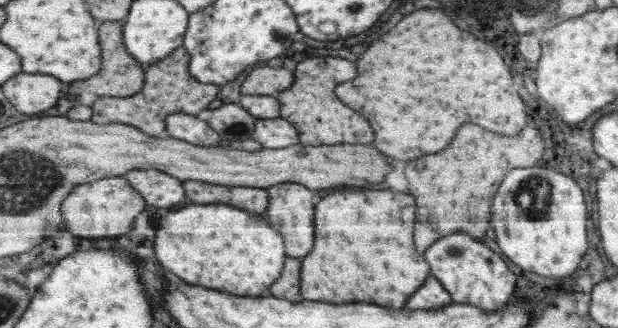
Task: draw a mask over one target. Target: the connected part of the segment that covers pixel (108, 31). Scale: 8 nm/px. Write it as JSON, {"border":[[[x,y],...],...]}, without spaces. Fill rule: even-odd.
{"border":[[[107,20],[100,26],[101,70],[94,78],[84,82],[72,82],[68,88],[70,94],[94,92],[94,97],[110,96],[114,98],[130,97],[141,92],[145,86],[145,71],[136,58],[130,54],[123,43],[123,21]]]}

